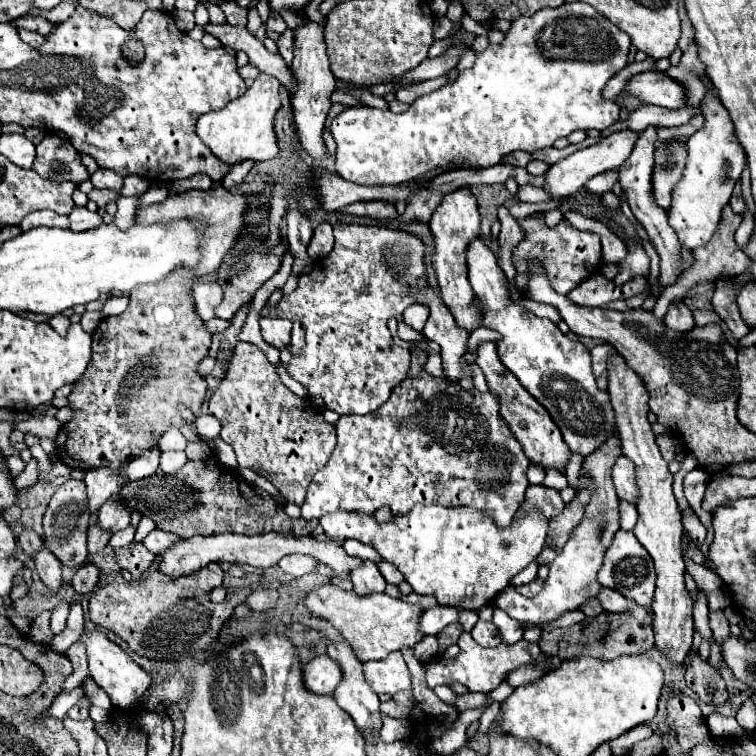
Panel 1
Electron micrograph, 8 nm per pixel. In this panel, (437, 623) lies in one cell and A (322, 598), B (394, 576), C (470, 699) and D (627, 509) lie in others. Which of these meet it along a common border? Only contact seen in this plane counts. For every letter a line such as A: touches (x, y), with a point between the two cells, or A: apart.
A: touches (420, 623)
B: apart
C: apart
D: apart

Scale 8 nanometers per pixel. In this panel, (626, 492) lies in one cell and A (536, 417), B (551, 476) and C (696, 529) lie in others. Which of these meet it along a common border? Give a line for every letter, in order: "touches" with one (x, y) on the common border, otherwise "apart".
A: apart
B: apart
C: apart

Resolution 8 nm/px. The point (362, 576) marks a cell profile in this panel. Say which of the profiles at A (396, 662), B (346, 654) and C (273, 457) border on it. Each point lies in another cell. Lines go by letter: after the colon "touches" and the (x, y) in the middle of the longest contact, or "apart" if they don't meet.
A: apart
B: apart
C: apart

